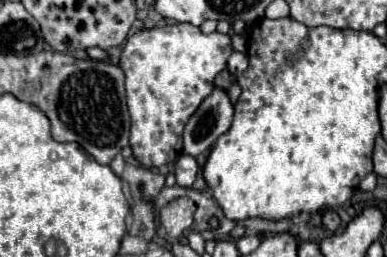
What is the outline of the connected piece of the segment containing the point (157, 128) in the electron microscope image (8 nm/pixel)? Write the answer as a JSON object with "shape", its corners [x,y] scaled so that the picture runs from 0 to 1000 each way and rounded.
{"shape":[[[455,89],[429,105],[367,113],[351,136],[331,144],[315,214],[310,268],[326,292],[326,370],[331,370],[331,432],[336,432],[336,572],[357,634],[372,650],[413,650],[444,642],[470,595],[470,510],[491,447],[512,424],[512,409],[543,370],[553,346],[553,300],[584,268],[584,237],[599,214],[594,144],[563,121],[527,136],[512,105],[491,89]]]}

